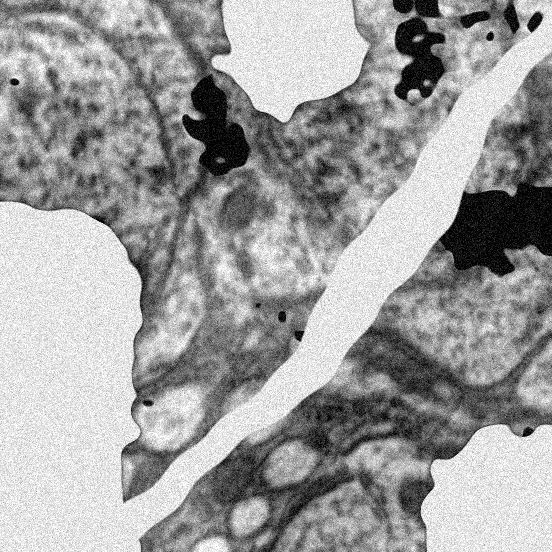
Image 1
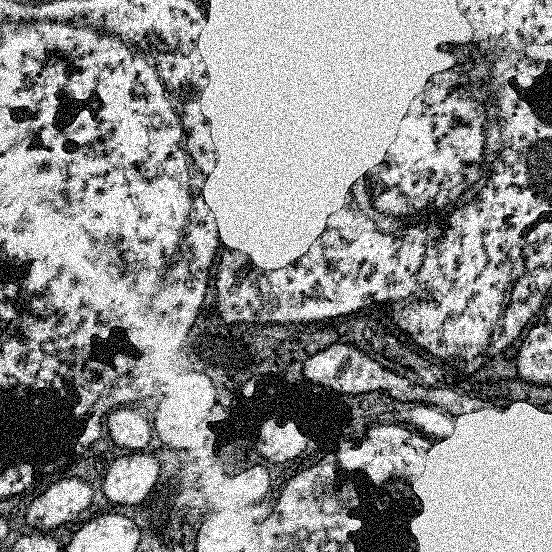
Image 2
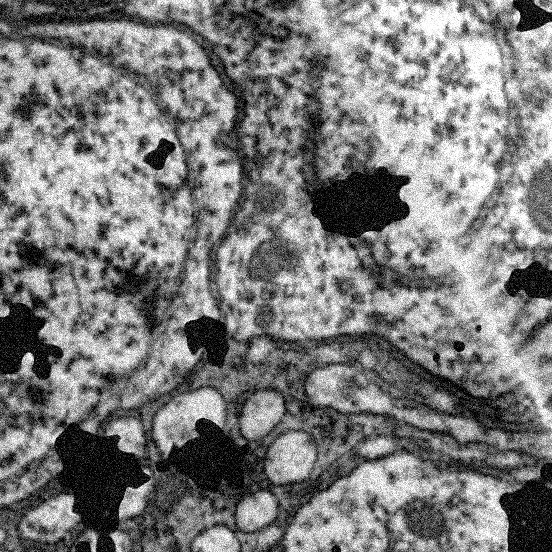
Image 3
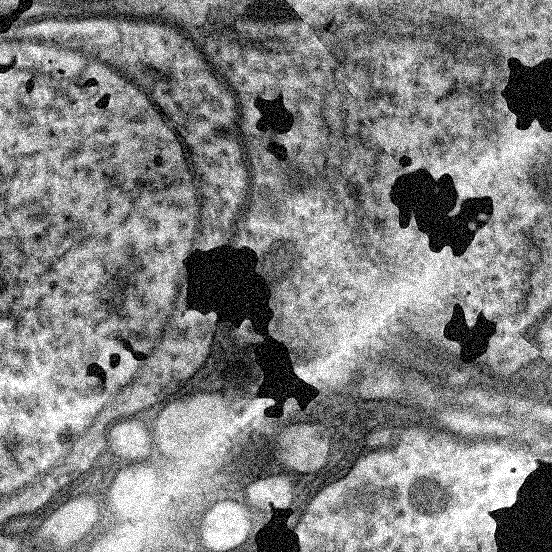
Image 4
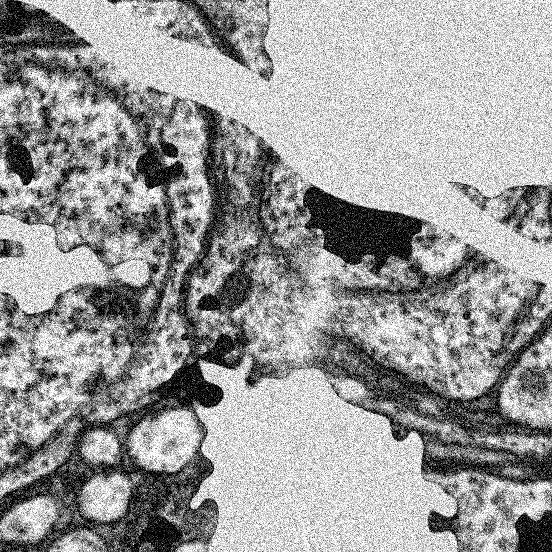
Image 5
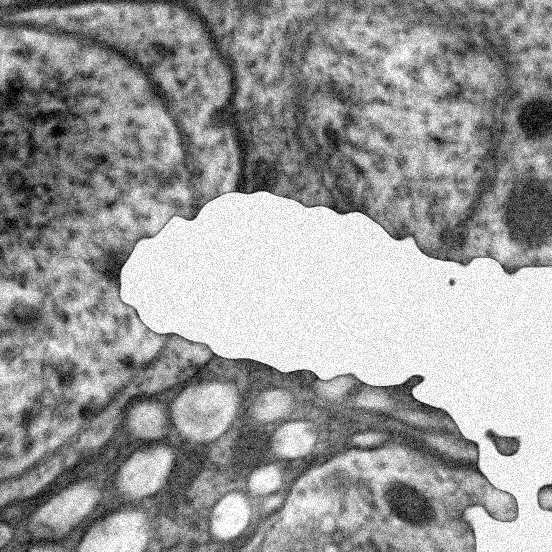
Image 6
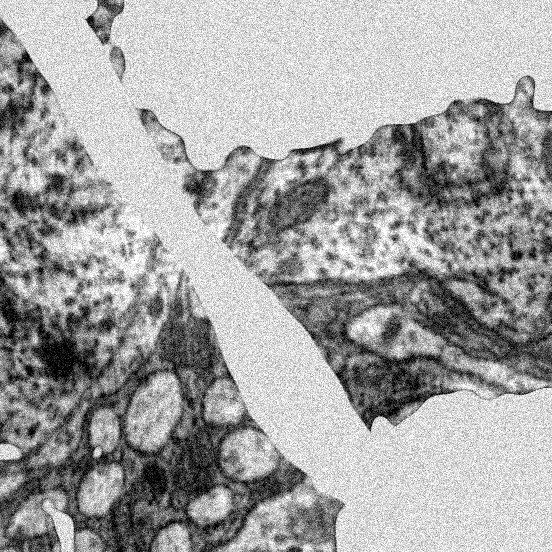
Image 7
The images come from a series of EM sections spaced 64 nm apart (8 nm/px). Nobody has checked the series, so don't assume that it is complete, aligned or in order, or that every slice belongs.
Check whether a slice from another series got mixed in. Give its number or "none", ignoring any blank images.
none

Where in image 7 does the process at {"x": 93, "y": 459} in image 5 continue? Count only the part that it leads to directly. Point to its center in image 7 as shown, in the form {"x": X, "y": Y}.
{"x": 105, "y": 431}

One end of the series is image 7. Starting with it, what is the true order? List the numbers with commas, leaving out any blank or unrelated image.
7, 2, 4, 6, 3, 1, 5

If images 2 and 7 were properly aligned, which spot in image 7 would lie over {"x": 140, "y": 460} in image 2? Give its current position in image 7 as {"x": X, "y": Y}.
{"x": 106, "y": 470}

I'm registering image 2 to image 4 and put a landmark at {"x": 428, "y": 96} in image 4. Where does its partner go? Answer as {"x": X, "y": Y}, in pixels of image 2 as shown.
{"x": 439, "y": 90}

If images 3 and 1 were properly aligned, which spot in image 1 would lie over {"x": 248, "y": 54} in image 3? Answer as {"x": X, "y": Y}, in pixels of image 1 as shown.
{"x": 214, "y": 25}

